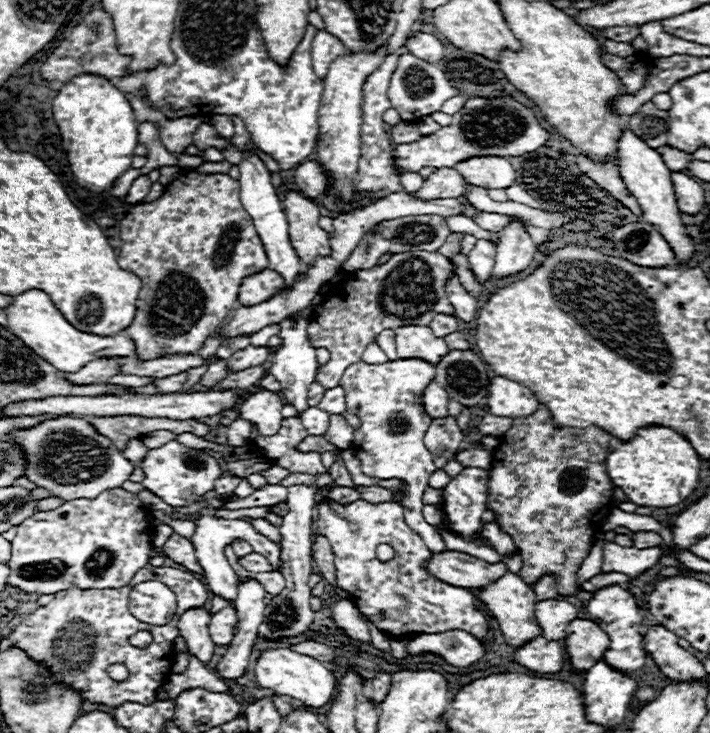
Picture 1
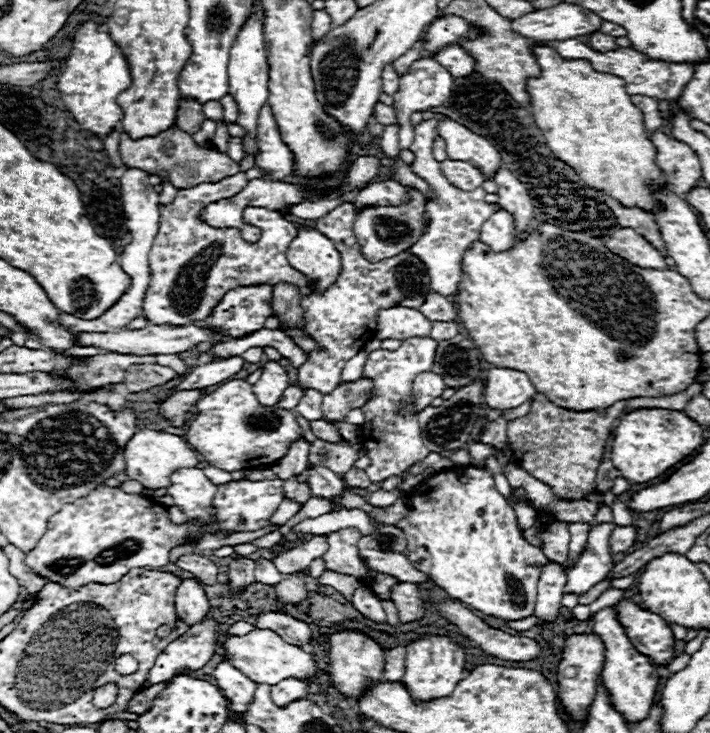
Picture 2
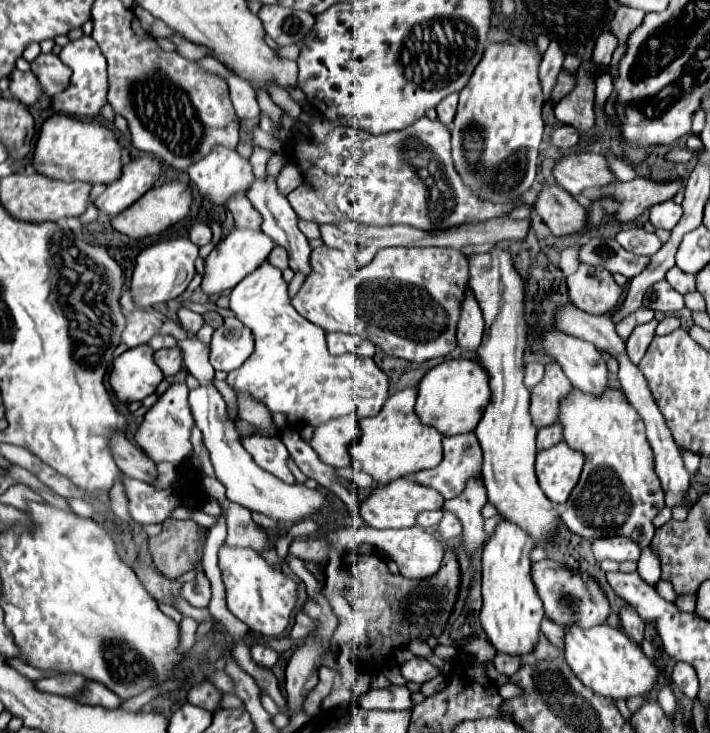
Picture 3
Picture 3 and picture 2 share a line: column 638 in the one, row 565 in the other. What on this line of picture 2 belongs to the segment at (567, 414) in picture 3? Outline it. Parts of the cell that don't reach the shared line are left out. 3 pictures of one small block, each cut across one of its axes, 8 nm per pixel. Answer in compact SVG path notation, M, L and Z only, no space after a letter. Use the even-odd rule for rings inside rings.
M474 466L442 470L426 478L414 492L410 492L408 500L412 512L396 526L402 528L408 540L408 558L418 566L418 570L426 572L432 582L436 582L452 598L462 600L470 608L480 610L488 616L502 620L524 620L534 614L536 584L548 558L544 556L542 548L526 542L522 530L518 528L514 510L496 490L494 478L488 470Z

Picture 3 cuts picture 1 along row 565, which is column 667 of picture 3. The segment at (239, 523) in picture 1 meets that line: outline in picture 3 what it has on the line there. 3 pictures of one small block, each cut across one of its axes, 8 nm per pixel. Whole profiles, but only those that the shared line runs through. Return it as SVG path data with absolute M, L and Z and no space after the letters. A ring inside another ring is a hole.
M666 200L666 202L652 206L648 218L656 229L661 228L671 231L676 226L676 222L680 220L680 214L682 214L682 206L674 204L672 200ZM674 266L674 268L668 270L666 280L668 280L670 286L672 286L674 290L678 290L680 294L684 294L684 292L688 292L688 290L694 290L694 276L678 270L678 266Z

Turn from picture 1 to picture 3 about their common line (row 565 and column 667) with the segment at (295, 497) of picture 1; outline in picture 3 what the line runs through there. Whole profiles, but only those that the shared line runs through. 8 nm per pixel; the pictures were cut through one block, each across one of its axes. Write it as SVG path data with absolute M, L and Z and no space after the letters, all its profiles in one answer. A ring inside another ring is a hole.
M666 280L656 282L656 286L650 286L644 296L644 308L658 310L664 314L676 314L684 308L684 298L680 292L676 292L672 286L668 286Z

